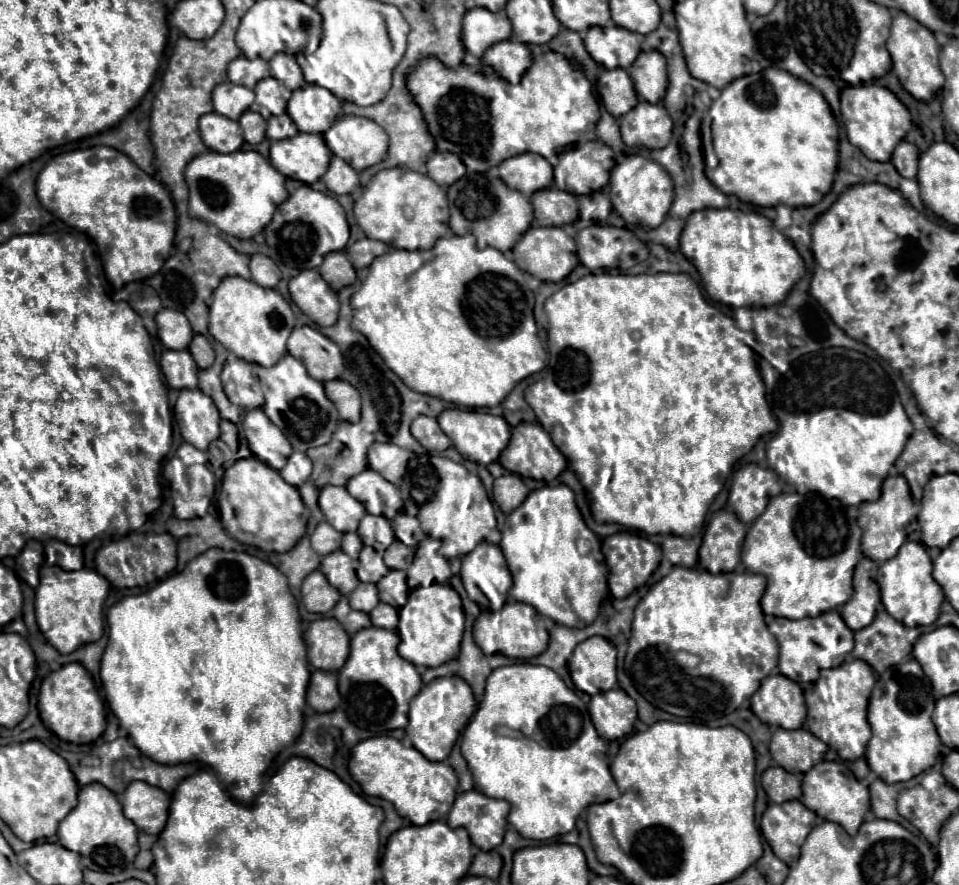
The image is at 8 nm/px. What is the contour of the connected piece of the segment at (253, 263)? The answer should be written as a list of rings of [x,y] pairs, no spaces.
[[[253,254],[249,260],[249,270],[251,270],[251,280],[265,288],[275,288],[281,278],[277,264],[265,254]]]

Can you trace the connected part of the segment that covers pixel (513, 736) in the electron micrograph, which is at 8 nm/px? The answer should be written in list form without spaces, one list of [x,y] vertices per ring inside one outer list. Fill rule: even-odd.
[[[511,664],[511,666],[501,666],[497,670],[491,672],[491,676],[487,678],[487,690],[485,690],[485,698],[479,704],[479,712],[475,712],[475,716],[471,718],[471,722],[467,724],[467,728],[463,730],[463,740],[461,740],[461,754],[467,760],[467,766],[473,774],[473,782],[475,782],[475,790],[479,790],[481,794],[487,794],[489,798],[499,798],[499,800],[507,800],[511,804],[511,812],[509,812],[509,824],[523,836],[523,838],[531,838],[531,840],[549,840],[561,834],[567,834],[573,830],[577,816],[591,804],[601,804],[601,802],[609,802],[621,796],[611,770],[609,770],[609,758],[607,758],[607,742],[603,742],[603,738],[599,738],[599,734],[595,732],[587,706],[585,702],[571,690],[565,686],[565,682],[547,666],[533,666],[533,664]]]

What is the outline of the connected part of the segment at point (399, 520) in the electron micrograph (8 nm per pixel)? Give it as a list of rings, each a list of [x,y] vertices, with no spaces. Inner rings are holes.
[[[399,512],[399,514],[391,520],[391,526],[393,526],[393,532],[395,532],[397,540],[401,540],[405,546],[415,548],[415,546],[425,538],[425,532],[421,530],[419,520],[417,520],[415,516],[405,514],[405,512]]]

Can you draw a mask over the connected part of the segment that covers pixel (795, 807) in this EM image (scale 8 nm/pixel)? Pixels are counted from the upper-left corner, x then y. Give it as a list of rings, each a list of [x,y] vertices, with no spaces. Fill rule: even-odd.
[[[799,800],[769,804],[761,818],[761,832],[775,856],[785,864],[799,860],[801,844],[815,826],[815,814],[807,810]]]

